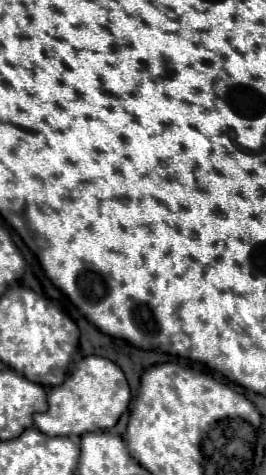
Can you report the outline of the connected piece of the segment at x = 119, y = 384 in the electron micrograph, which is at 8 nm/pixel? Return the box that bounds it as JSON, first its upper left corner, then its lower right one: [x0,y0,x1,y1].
[34,355,130,436]

